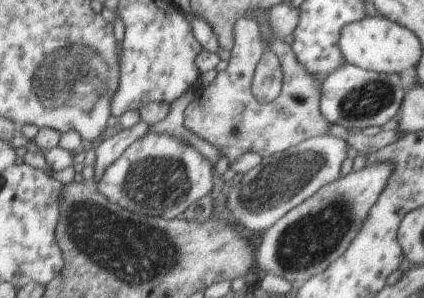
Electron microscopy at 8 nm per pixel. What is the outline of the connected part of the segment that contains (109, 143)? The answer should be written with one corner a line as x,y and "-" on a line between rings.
143,121
132,126
127,131
120,129
112,137
105,137
105,140
96,149
93,181
99,185
99,179
103,177
105,169
111,165
135,140
143,137
149,131
149,124

